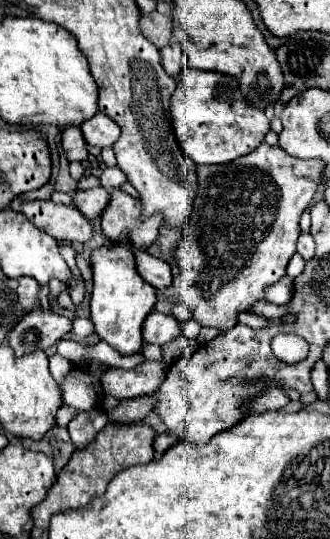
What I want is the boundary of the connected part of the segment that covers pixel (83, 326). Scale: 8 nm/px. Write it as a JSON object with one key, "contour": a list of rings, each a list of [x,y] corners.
{"contour":[[[75,319],[73,321],[73,333],[77,335],[77,337],[87,337],[87,335],[91,335],[93,333],[93,323],[89,321],[89,319]]]}

